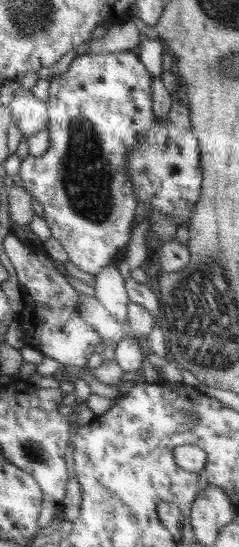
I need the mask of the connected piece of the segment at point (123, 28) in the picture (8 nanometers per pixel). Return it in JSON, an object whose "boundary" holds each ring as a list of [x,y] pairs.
{"boundary":[[[129,19],[120,22],[112,32],[107,33],[102,41],[90,41],[86,54],[114,53],[131,50],[139,43],[139,28]]]}

